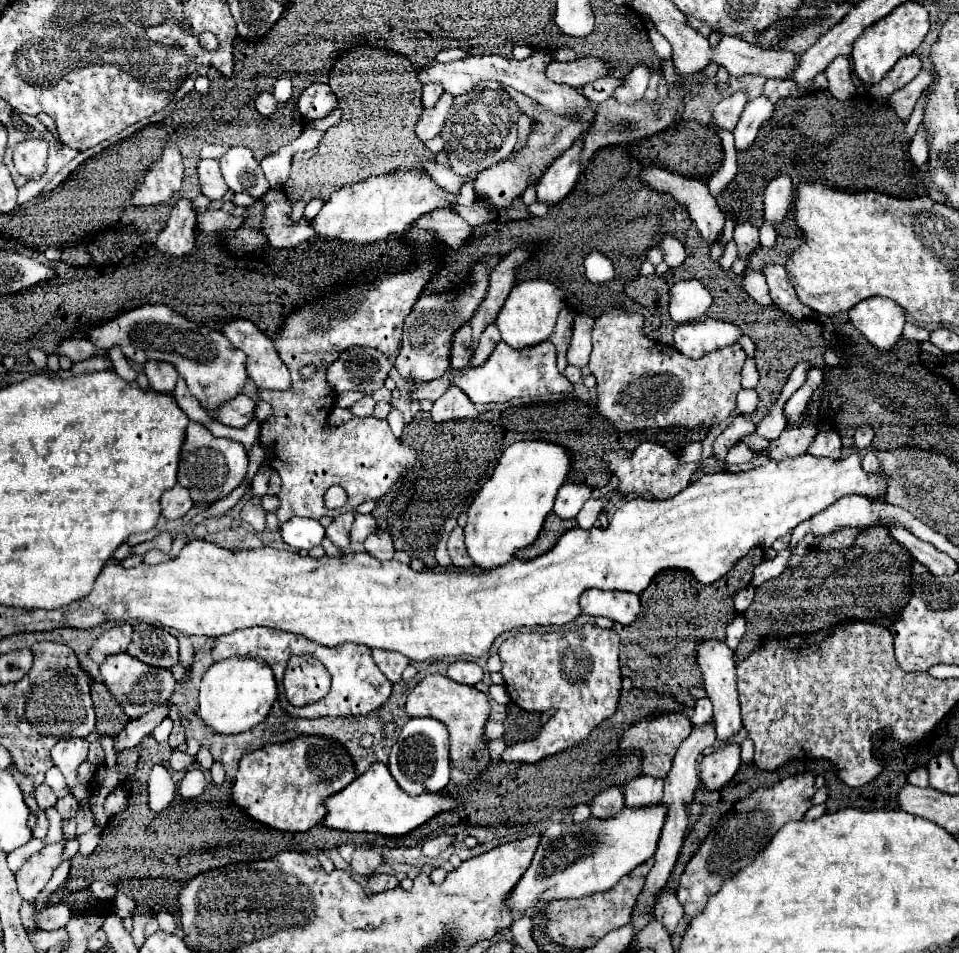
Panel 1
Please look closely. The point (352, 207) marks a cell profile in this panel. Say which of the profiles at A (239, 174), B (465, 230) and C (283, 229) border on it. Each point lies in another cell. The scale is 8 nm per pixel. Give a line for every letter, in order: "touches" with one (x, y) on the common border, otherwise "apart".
A: apart
B: touches (429, 212)
C: touches (314, 228)

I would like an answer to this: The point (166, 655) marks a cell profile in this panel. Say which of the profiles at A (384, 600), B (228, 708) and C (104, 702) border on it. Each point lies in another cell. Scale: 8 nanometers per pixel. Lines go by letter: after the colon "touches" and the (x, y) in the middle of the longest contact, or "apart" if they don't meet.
A: touches (151, 623)
B: apart
C: apart

